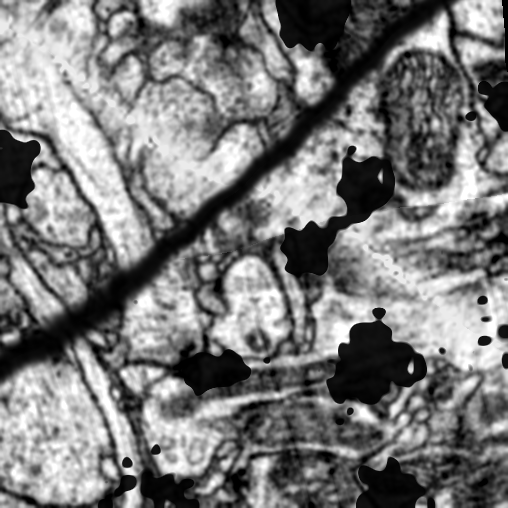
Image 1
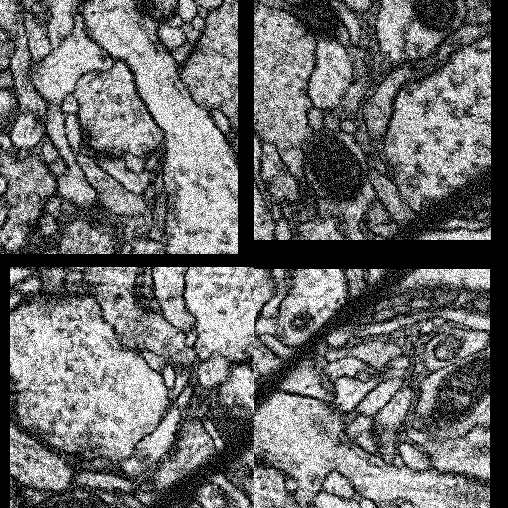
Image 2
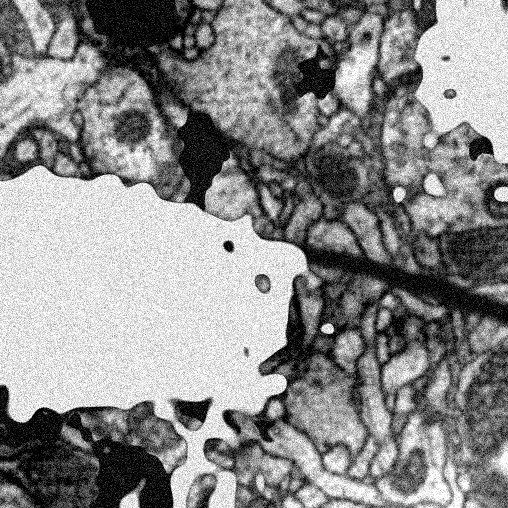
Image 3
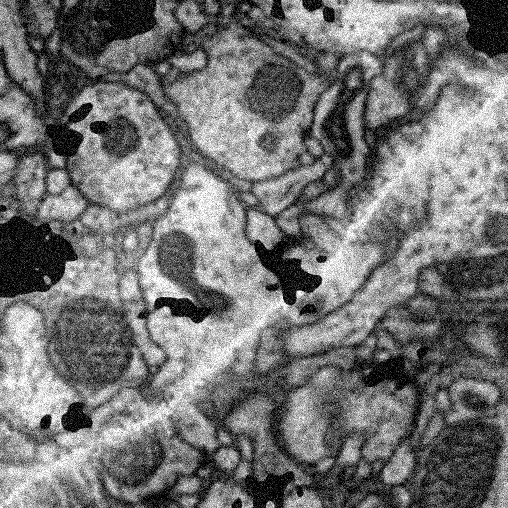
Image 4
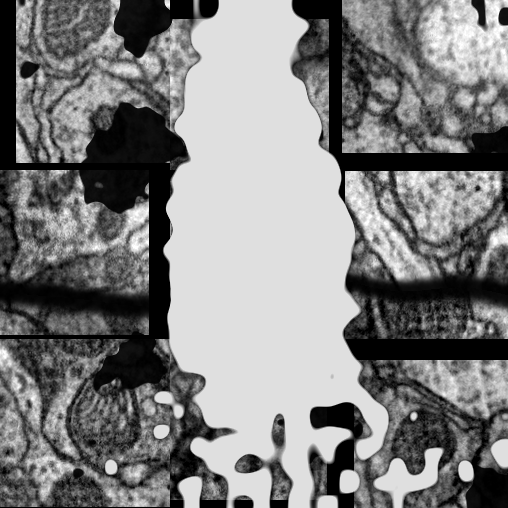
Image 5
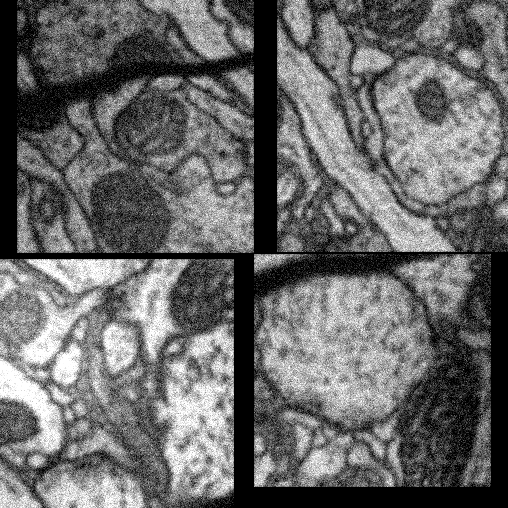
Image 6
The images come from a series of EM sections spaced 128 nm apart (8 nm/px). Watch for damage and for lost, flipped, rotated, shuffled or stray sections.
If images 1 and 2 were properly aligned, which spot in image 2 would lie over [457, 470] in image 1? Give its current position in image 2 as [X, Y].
[455, 423]

